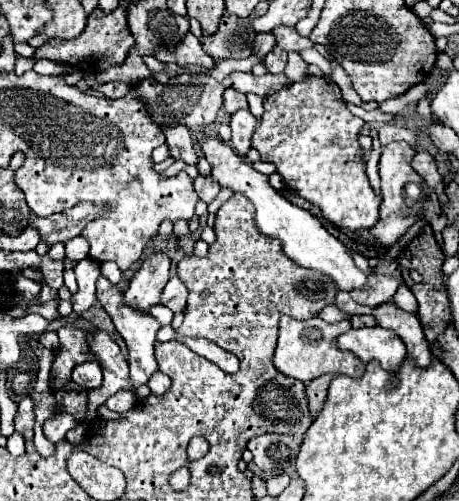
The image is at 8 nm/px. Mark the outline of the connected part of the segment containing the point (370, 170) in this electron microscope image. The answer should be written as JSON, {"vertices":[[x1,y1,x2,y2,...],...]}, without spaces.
{"vertices":[[376,129,370,130,369,136,372,138,372,149,369,156,366,158,366,172,372,188,378,196,381,196,378,163,382,152,382,146]]}

